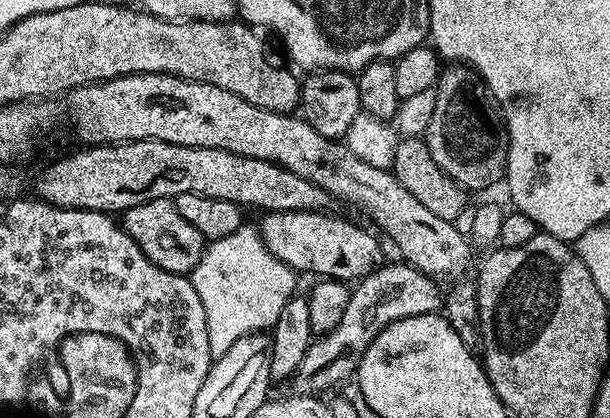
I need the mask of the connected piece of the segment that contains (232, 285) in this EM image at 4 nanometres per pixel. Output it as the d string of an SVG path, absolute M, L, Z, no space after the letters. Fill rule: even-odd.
M245 225L238 229L238 233L230 233L230 237L211 240L204 248L204 255L191 273L191 281L198 297L202 301L202 309L206 309L206 325L210 337L210 349L213 356L224 355L228 349L240 338L247 335L267 332L276 326L278 313L286 305L288 299L293 298L296 287L297 272L287 267L282 261L270 253L264 243L259 230L255 226Z

